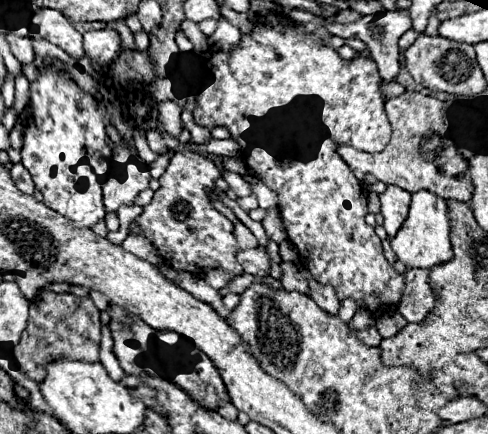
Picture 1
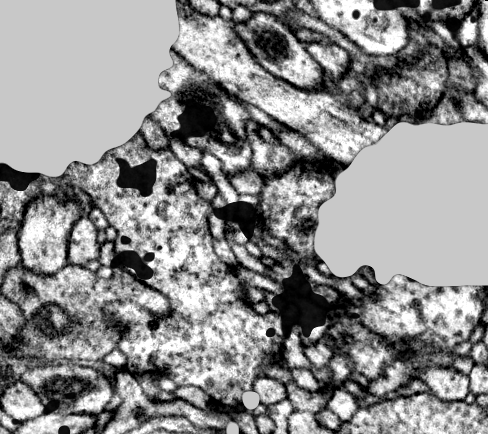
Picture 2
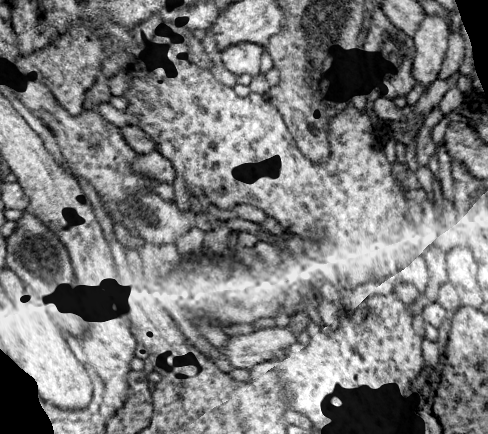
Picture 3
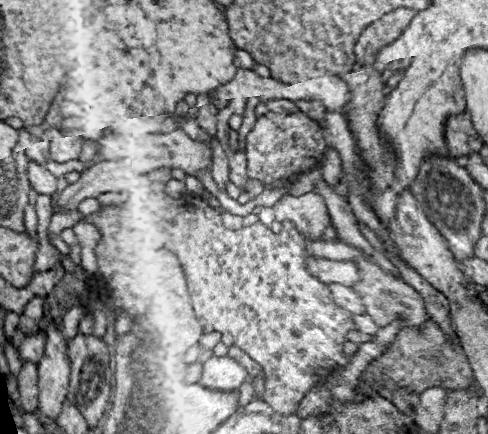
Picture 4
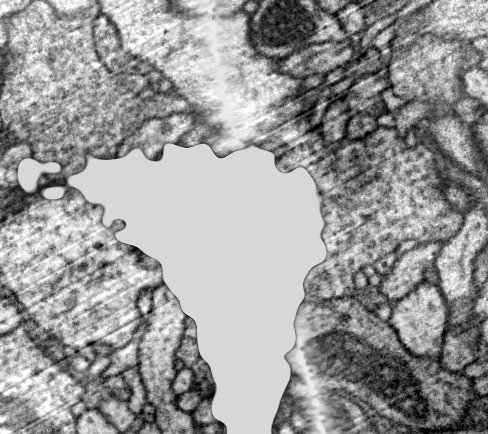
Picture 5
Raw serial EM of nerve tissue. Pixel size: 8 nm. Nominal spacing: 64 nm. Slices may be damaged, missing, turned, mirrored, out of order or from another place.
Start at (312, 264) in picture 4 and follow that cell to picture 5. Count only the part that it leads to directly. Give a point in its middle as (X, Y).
(334, 127)

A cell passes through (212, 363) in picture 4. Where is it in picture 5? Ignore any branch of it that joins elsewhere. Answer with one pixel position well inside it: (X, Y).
(408, 273)

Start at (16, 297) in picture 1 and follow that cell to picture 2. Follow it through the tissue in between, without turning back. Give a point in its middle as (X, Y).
(474, 112)

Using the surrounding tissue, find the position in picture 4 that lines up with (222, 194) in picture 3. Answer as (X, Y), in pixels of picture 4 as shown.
(256, 240)

